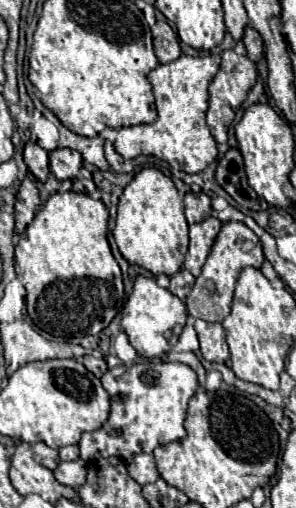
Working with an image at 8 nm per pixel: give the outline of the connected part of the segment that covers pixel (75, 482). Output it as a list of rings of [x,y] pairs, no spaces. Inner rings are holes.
[[[82,458],[72,460],[72,462],[60,462],[58,468],[54,470],[56,480],[70,488],[80,488],[86,482],[86,474],[88,474],[88,468]]]

